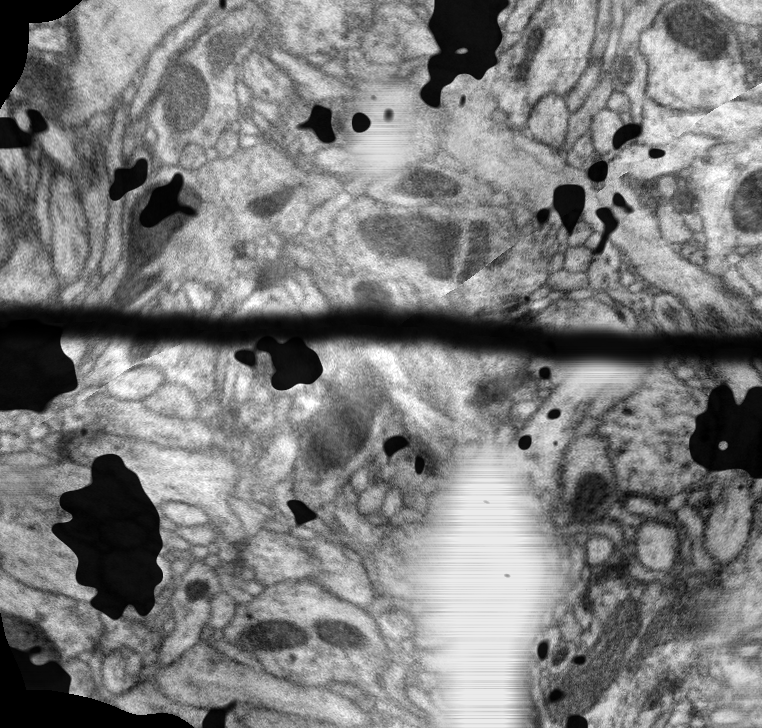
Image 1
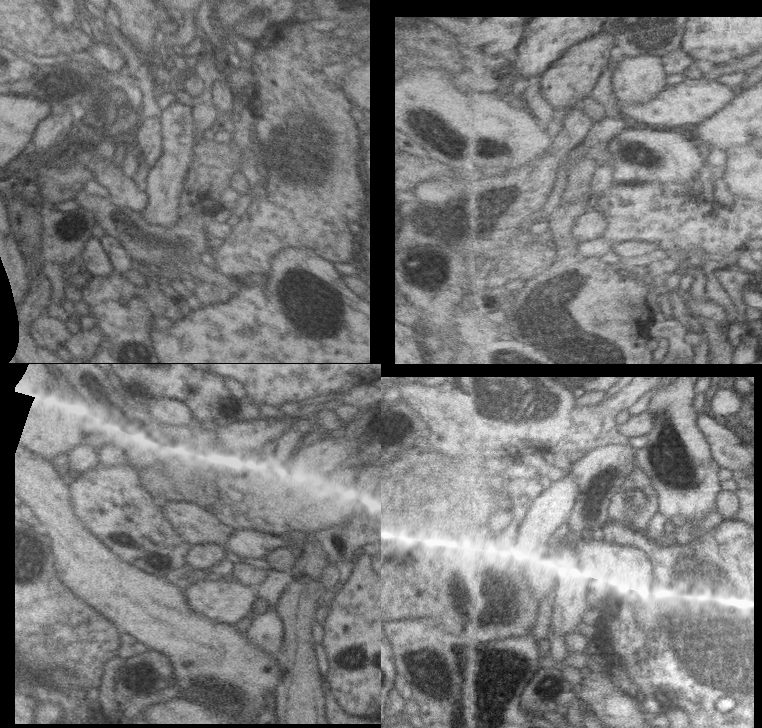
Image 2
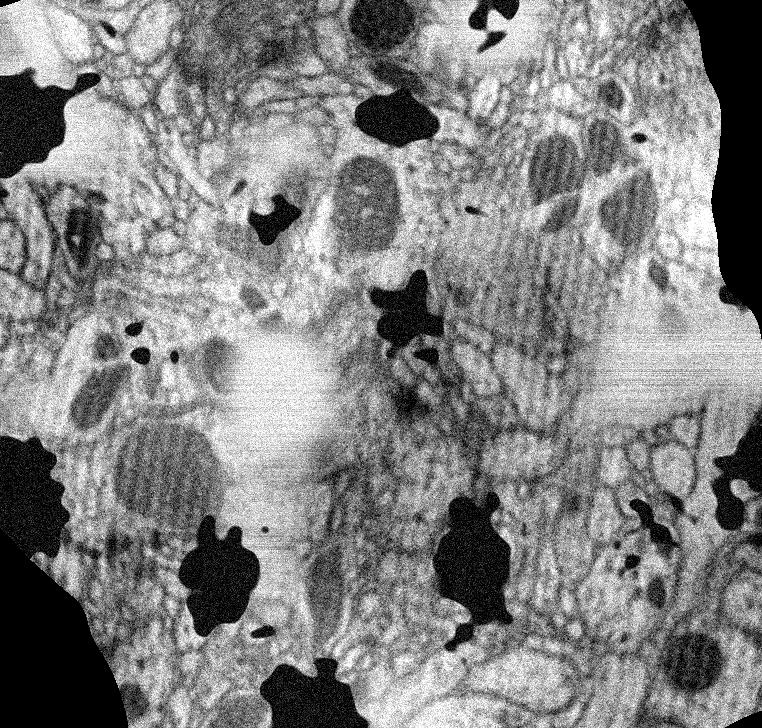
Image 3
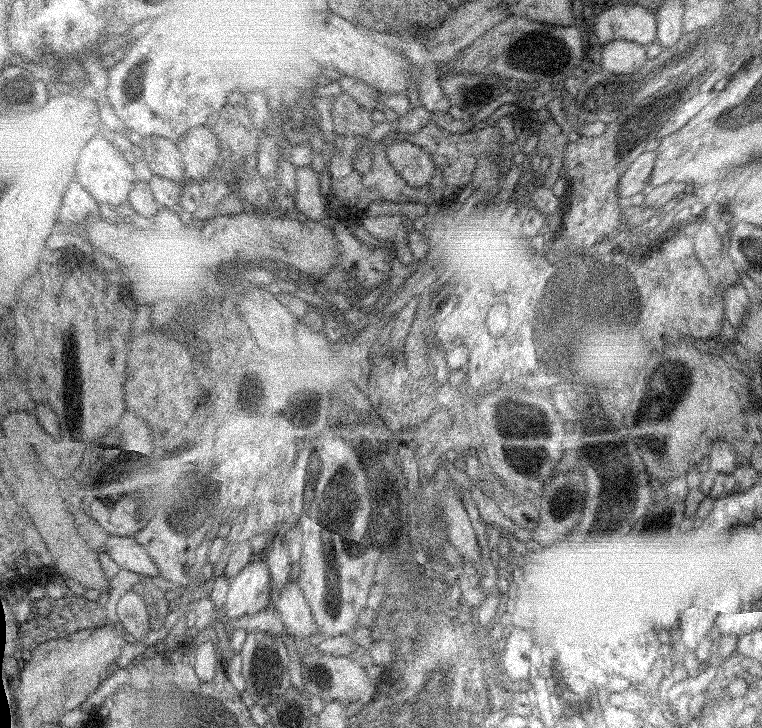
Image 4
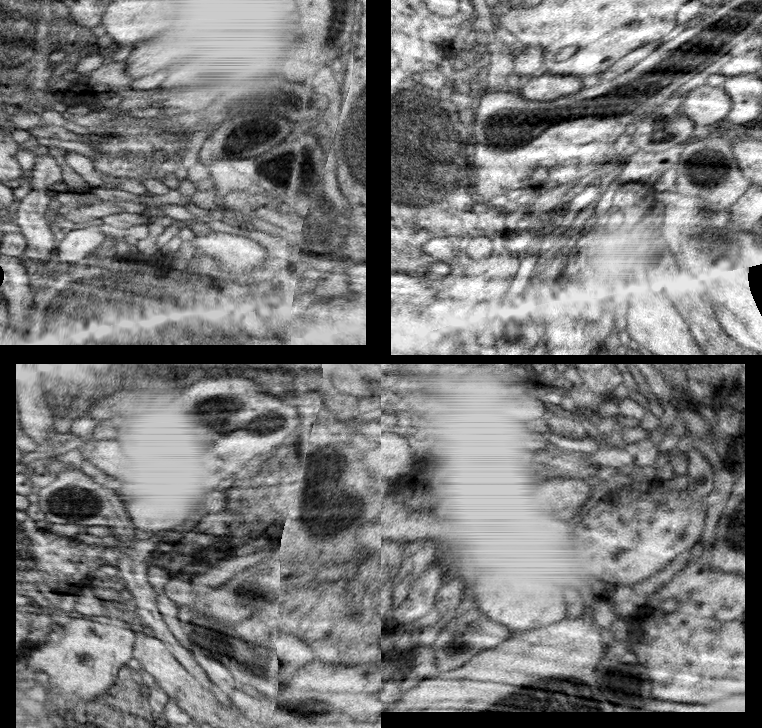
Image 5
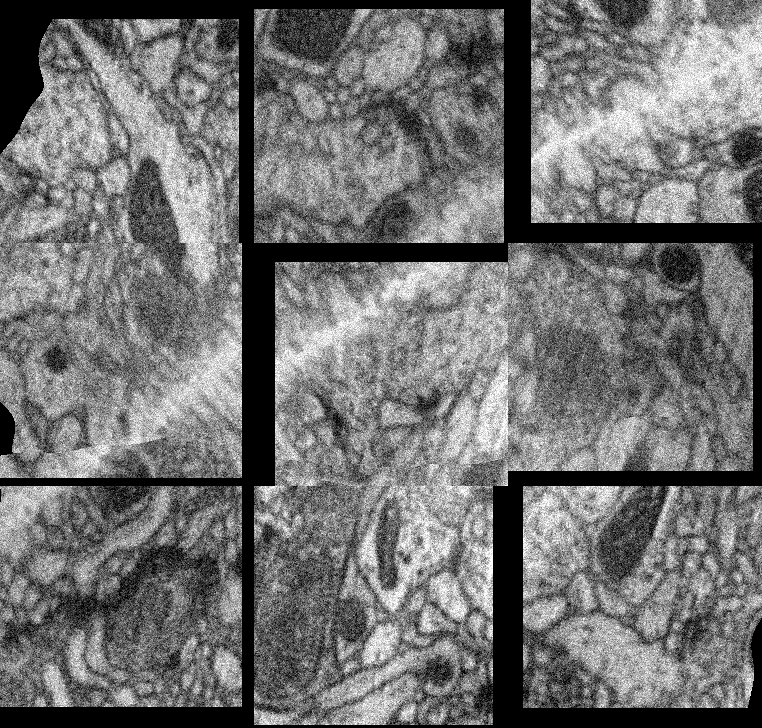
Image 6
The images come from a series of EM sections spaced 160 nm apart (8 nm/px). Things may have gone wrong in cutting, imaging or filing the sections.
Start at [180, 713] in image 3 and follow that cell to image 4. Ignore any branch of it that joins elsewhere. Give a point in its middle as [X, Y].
[690, 108]

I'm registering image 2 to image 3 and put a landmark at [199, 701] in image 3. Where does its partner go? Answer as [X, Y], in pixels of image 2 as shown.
[130, 80]

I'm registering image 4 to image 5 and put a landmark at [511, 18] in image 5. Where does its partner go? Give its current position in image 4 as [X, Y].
[709, 200]

